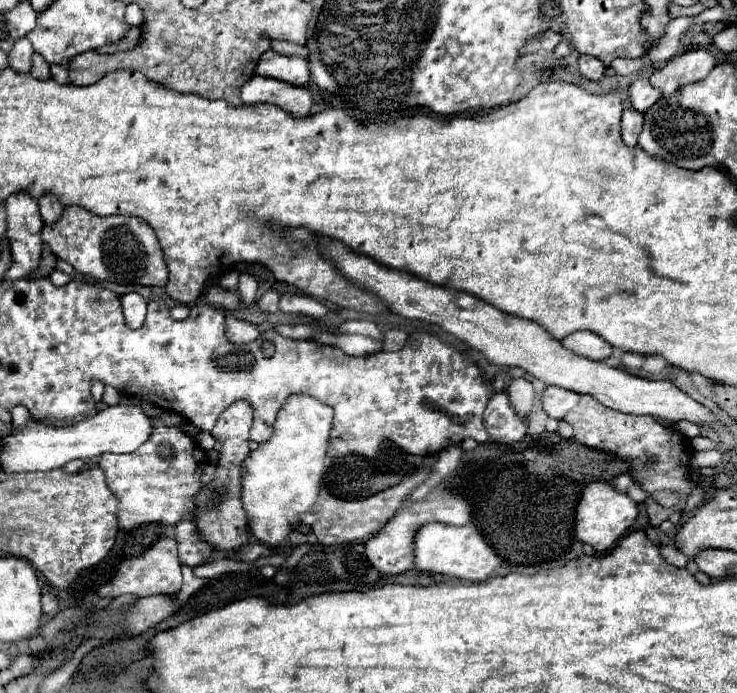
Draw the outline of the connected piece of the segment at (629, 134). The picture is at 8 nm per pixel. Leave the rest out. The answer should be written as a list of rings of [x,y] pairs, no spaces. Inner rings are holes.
[[[624,110],[622,114],[622,138],[628,146],[638,146],[638,136],[644,126],[644,116],[636,110]]]

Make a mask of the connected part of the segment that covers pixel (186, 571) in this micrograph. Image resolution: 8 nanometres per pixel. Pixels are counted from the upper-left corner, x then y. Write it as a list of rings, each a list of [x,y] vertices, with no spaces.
[[[182,566],[182,574],[184,574],[184,584],[182,584],[182,590],[178,592],[178,602],[184,604],[204,584],[204,578],[194,576],[192,568],[188,568],[188,566]]]

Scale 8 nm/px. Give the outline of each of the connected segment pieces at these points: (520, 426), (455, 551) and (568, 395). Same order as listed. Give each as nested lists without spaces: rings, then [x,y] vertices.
[[[496,394],[484,410],[484,426],[498,444],[514,444],[526,436],[528,424],[522,422],[508,402],[506,394]]]
[[[428,522],[416,530],[414,538],[414,566],[418,570],[446,574],[460,580],[484,582],[492,576],[492,572],[502,564],[496,552],[484,542],[482,534],[474,524],[466,526],[448,526],[442,522]]]
[[[546,386],[542,392],[542,408],[550,418],[562,420],[578,404],[578,396],[580,394],[560,386]]]

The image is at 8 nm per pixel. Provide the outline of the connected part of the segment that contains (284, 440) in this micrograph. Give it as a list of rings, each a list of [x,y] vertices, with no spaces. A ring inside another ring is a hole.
[[[292,396],[278,412],[274,436],[242,462],[242,506],[248,514],[248,526],[260,542],[276,552],[282,550],[280,544],[300,524],[300,516],[312,510],[318,498],[328,460],[330,424],[330,406],[310,396]]]

